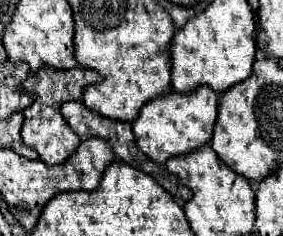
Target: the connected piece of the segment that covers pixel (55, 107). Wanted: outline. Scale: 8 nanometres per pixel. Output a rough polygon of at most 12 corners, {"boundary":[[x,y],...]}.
{"boundary":[[41,67],[27,79],[35,97],[23,143],[63,163],[81,143],[61,117],[65,101],[101,75],[85,67]]}

